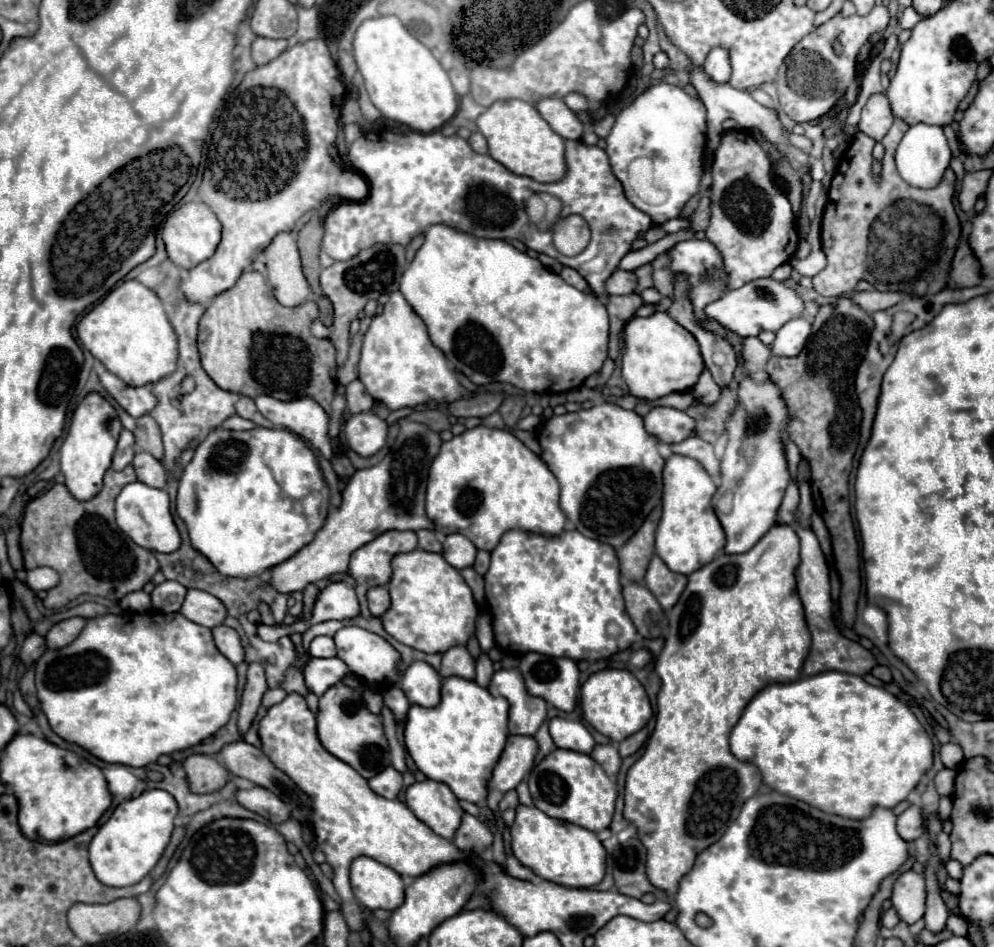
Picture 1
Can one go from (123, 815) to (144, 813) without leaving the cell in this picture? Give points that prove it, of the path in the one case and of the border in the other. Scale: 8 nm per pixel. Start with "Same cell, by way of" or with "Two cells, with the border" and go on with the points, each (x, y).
Same cell, by way of (132, 817)

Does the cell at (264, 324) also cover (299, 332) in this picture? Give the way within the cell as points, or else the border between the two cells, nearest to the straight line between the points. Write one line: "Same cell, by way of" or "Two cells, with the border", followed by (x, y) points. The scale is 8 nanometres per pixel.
Same cell, by way of (281, 329)

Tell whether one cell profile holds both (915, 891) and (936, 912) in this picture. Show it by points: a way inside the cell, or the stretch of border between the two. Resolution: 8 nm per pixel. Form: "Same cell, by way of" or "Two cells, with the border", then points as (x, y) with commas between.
Two cells, with the border (922, 920), (926, 911), (927, 900), (926, 881), (924, 875)

